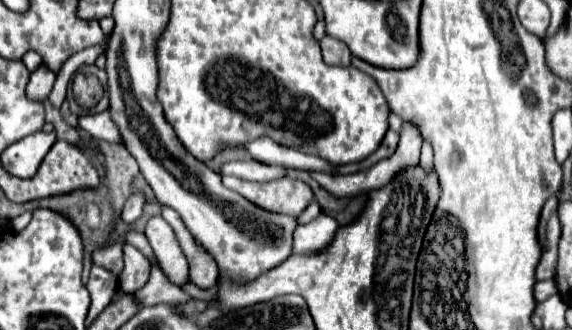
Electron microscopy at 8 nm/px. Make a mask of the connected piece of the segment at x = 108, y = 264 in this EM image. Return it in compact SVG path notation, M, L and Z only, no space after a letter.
M113 244L109 248L99 248L93 252L93 262L105 266L107 270L120 276L123 270L123 244Z

